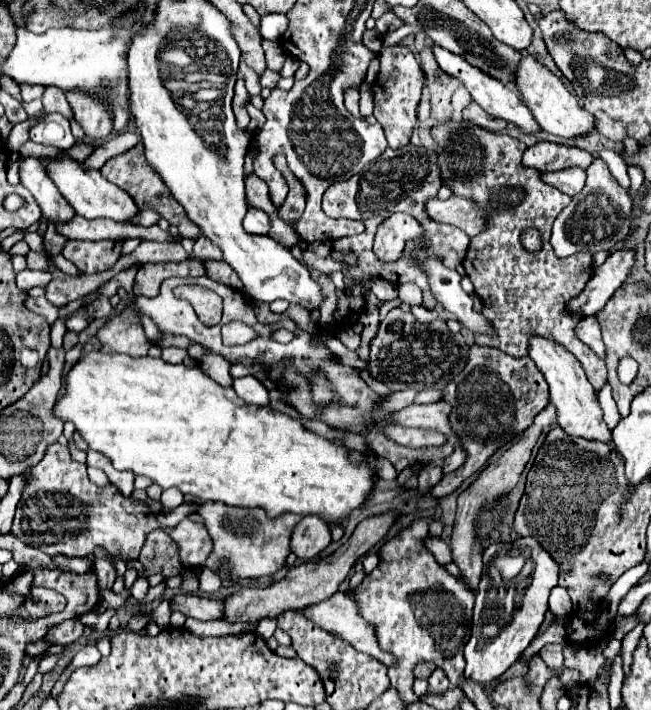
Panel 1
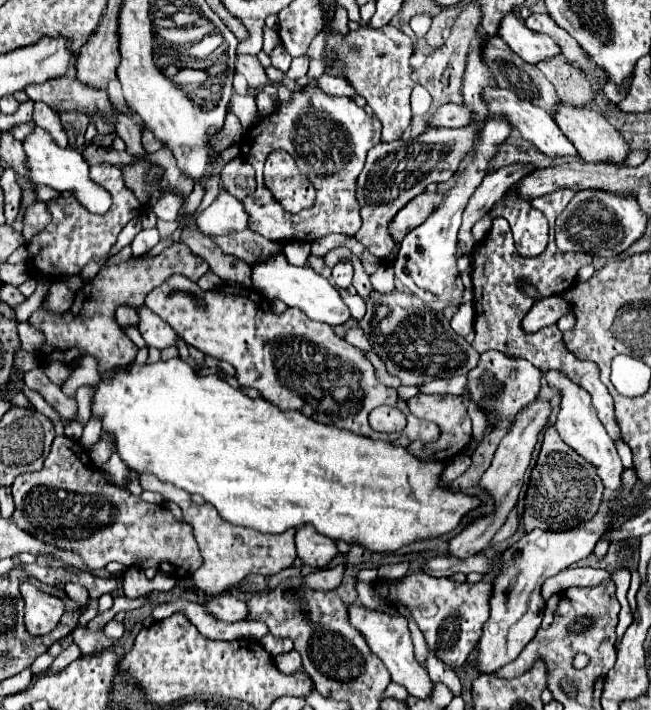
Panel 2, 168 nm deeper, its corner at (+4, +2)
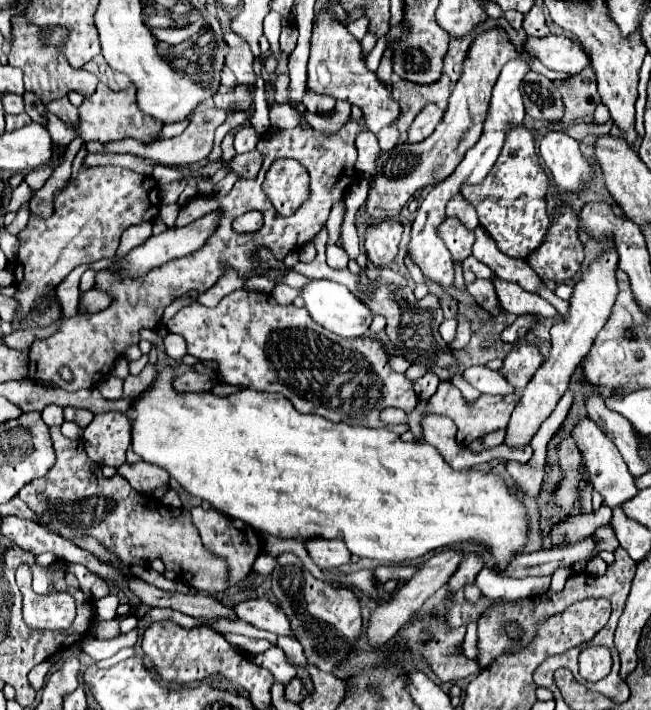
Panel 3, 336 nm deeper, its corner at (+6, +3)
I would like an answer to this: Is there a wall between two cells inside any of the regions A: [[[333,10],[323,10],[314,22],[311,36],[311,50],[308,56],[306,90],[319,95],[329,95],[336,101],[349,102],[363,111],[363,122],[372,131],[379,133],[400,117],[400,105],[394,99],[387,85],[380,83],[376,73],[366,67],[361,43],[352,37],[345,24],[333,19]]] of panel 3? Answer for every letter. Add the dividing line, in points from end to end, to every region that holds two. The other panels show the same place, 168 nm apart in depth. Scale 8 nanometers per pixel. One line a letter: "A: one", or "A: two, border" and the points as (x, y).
A: one

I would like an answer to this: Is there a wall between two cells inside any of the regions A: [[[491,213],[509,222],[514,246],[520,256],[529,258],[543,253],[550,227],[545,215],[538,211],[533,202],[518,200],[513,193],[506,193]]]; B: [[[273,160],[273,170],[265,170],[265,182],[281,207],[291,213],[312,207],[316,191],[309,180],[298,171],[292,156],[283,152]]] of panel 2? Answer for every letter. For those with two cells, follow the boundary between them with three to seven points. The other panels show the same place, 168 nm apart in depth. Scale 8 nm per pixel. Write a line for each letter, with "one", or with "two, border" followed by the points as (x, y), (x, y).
A: one
B: one

